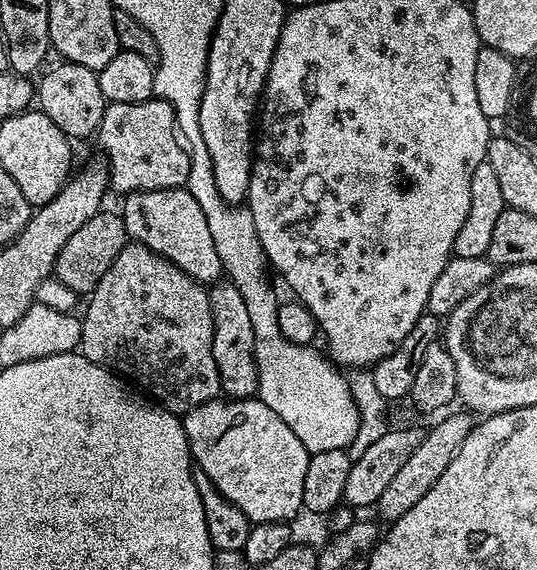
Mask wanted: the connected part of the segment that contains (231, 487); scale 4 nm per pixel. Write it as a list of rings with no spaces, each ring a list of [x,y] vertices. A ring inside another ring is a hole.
[[[253,397],[240,399],[218,399],[208,401],[184,414],[183,424],[189,440],[189,453],[196,468],[202,469],[215,483],[215,487],[250,523],[271,523],[272,521],[292,522],[293,516],[303,509],[303,479],[307,476],[310,454],[299,443],[299,438],[267,403]]]

